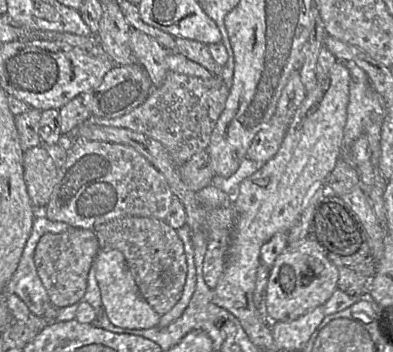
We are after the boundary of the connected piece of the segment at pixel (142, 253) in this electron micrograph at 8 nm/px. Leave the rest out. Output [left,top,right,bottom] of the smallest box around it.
[92,216,187,315]

